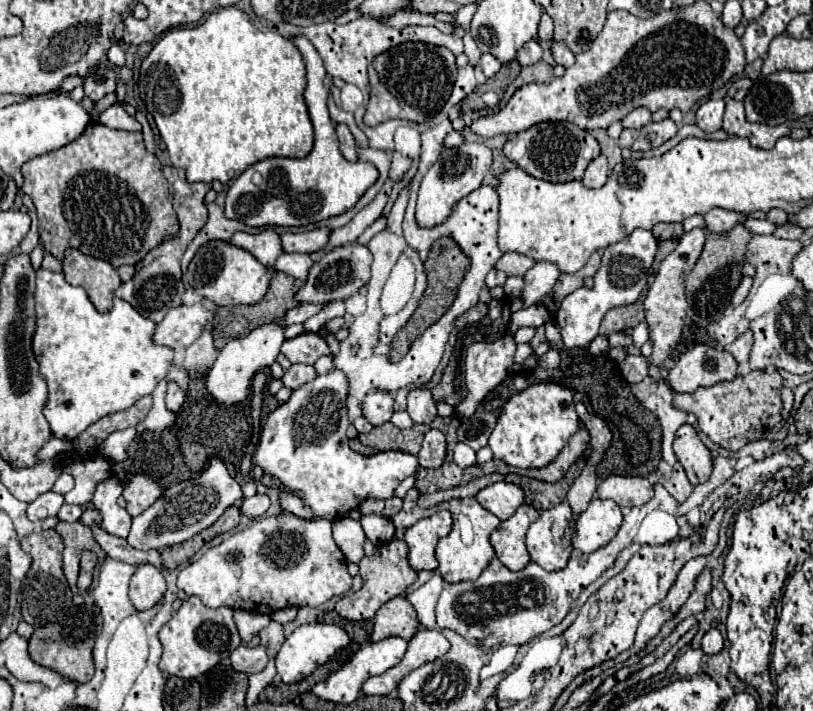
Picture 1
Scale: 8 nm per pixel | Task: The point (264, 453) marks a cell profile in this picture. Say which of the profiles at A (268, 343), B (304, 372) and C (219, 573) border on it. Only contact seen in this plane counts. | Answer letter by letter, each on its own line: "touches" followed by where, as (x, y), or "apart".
A: apart
B: touches (305, 383)
C: touches (324, 518)

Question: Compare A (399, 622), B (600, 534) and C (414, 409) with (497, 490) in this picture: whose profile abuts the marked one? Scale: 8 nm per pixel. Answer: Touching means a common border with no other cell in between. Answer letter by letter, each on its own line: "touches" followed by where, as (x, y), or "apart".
A: apart
B: apart
C: apart

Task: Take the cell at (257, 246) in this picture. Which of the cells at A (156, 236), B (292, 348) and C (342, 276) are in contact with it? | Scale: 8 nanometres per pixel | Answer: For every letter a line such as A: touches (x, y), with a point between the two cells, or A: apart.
A: apart
B: apart
C: apart

